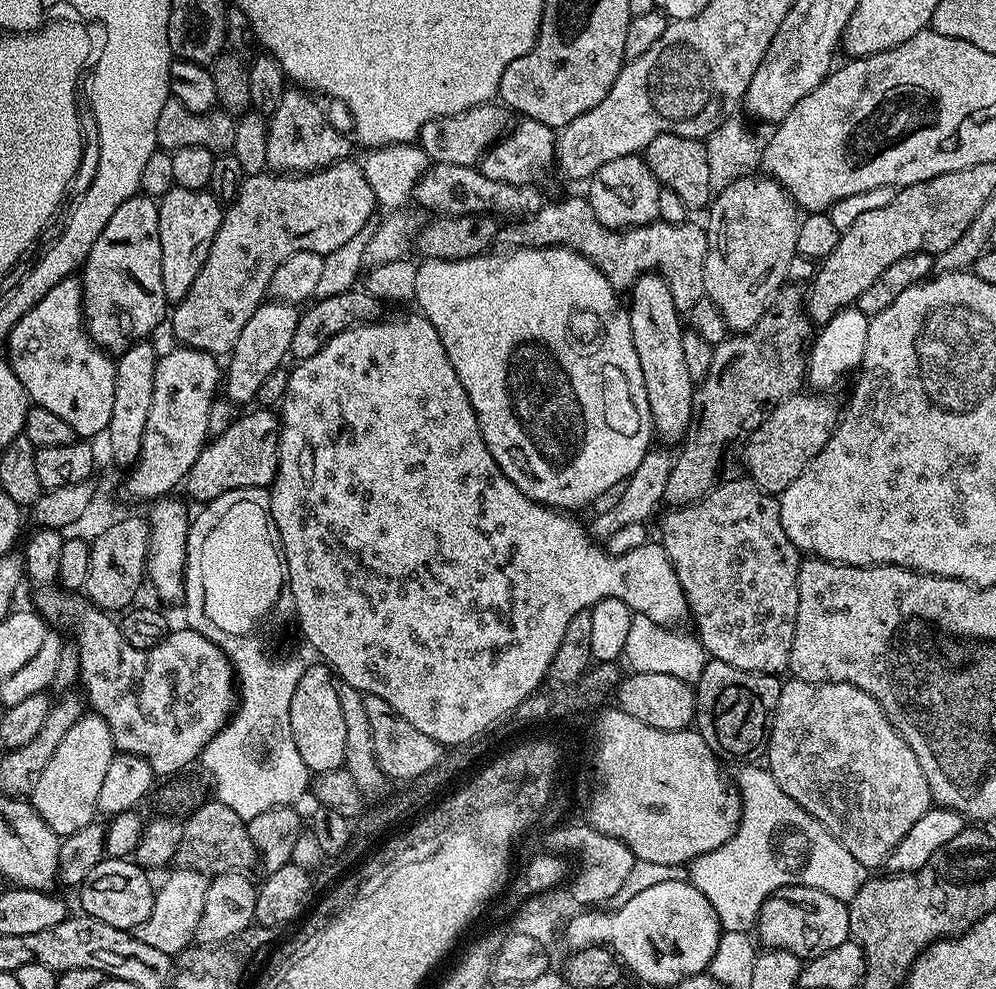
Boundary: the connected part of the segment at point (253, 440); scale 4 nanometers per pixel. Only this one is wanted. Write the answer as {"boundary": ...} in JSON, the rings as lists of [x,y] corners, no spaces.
{"boundary":[[[258,411],[246,413],[241,420],[233,419],[221,437],[204,445],[186,477],[188,492],[194,499],[207,502],[232,488],[268,488],[276,479],[276,469],[280,467],[282,420],[275,411]]]}

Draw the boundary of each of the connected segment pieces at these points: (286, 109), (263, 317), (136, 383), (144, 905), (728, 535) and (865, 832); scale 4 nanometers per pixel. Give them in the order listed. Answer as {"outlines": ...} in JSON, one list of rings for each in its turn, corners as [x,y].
{"outlines":[[[[298,90],[285,91],[278,102],[278,110],[267,123],[266,158],[268,168],[273,173],[313,174],[340,160],[349,159],[347,138],[324,117],[323,110],[306,96],[309,95]]],[[[265,302],[265,303],[261,304],[260,307],[258,307],[254,310],[254,314],[250,318],[250,322],[246,322],[246,326],[242,326],[242,334],[238,334],[238,338],[234,342],[232,351],[231,351],[230,355],[227,357],[227,360],[229,359],[228,368],[227,368],[227,364],[226,364],[226,371],[223,373],[223,376],[222,376],[223,395],[225,392],[226,395],[224,395],[224,396],[227,397],[227,399],[229,401],[231,401],[231,403],[233,405],[248,404],[248,403],[250,403],[248,405],[251,405],[253,403],[253,401],[255,401],[255,399],[256,399],[256,395],[258,394],[258,388],[262,385],[262,382],[265,381],[265,379],[267,377],[269,377],[269,375],[271,373],[273,373],[276,368],[281,367],[281,365],[283,365],[285,363],[285,361],[283,361],[284,359],[286,359],[286,358],[289,359],[290,353],[292,351],[292,339],[294,338],[294,330],[296,329],[296,327],[298,326],[298,324],[300,322],[300,315],[301,315],[301,313],[298,311],[297,305],[281,304],[279,302]]],[[[141,342],[132,345],[119,353],[116,365],[116,381],[114,382],[114,414],[110,414],[110,422],[106,439],[112,456],[120,464],[135,465],[140,459],[140,447],[146,430],[146,418],[150,414],[150,402],[154,398],[154,374],[158,352],[151,348],[151,343]]],[[[105,858],[99,860],[86,874],[78,886],[80,892],[79,911],[93,916],[106,926],[121,930],[136,930],[150,918],[154,899],[154,884],[148,881],[149,873],[132,858]]],[[[728,480],[717,483],[712,491],[707,492],[696,504],[688,504],[685,508],[677,508],[667,513],[669,516],[664,520],[664,540],[662,547],[664,553],[672,560],[676,572],[679,574],[688,601],[691,613],[695,616],[700,626],[698,639],[715,659],[726,662],[730,666],[738,666],[742,670],[751,672],[766,672],[769,674],[783,673],[788,667],[790,650],[796,633],[796,619],[798,618],[798,574],[802,563],[801,553],[796,551],[794,542],[786,538],[786,530],[782,530],[782,518],[780,517],[779,499],[771,492],[764,492],[752,480]]],[[[788,678],[787,681],[785,679],[780,685],[778,706],[772,714],[770,731],[766,737],[767,748],[768,761],[766,761],[766,764],[773,778],[819,824],[823,824],[833,836],[838,837],[842,842],[842,846],[846,846],[846,850],[850,850],[850,854],[854,854],[854,858],[858,858],[858,862],[862,862],[862,866],[866,869],[875,870],[879,864],[881,867],[889,854],[894,850],[894,846],[898,846],[898,842],[902,842],[902,838],[906,838],[906,834],[910,834],[910,826],[914,826],[914,822],[918,822],[918,818],[922,818],[922,814],[926,814],[928,809],[933,807],[930,786],[926,782],[926,774],[922,774],[922,766],[918,766],[918,758],[914,754],[914,750],[910,750],[910,746],[898,734],[896,727],[886,718],[886,714],[878,706],[878,702],[866,695],[862,690],[858,690],[852,684],[829,684],[827,682],[815,684],[809,680]]]]}

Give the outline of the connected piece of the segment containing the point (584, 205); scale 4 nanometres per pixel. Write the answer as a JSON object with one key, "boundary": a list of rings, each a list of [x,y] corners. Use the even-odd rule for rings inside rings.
{"boundary":[[[574,196],[557,204],[545,203],[535,217],[536,236],[541,245],[559,246],[585,256],[617,290],[631,290],[640,277],[649,274],[660,276],[668,284],[674,306],[686,314],[704,297],[704,271],[708,234],[693,222],[666,224],[657,222],[642,228],[617,230],[602,226],[587,199]]]}

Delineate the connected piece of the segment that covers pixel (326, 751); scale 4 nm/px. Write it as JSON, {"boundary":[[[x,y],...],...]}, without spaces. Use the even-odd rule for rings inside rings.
{"boundary":[[[309,663],[305,667],[298,678],[298,686],[294,686],[294,698],[290,698],[290,730],[294,734],[294,746],[298,746],[302,762],[314,774],[341,767],[346,754],[346,718],[342,714],[340,688],[333,669],[327,663],[319,663]]]}

